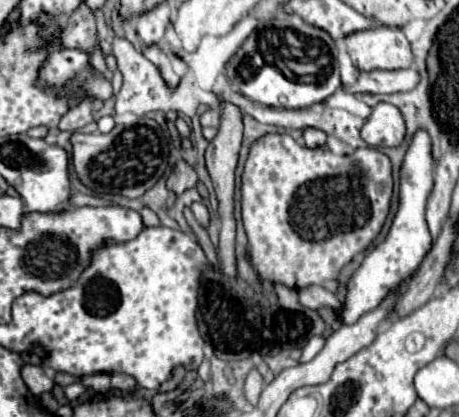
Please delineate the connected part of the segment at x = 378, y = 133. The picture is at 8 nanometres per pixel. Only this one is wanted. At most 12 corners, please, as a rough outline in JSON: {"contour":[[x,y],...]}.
{"contour":[[378,103],[362,127],[370,147],[400,147],[406,123],[398,107]]}

